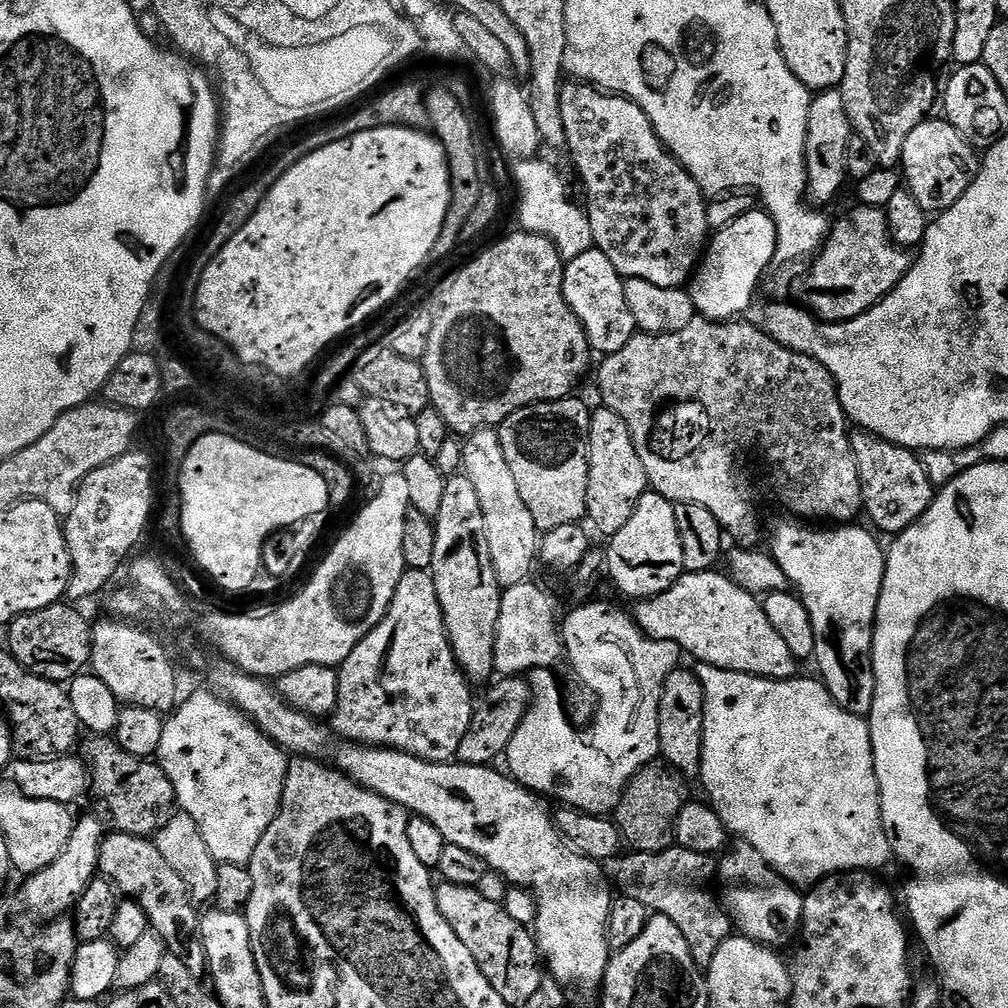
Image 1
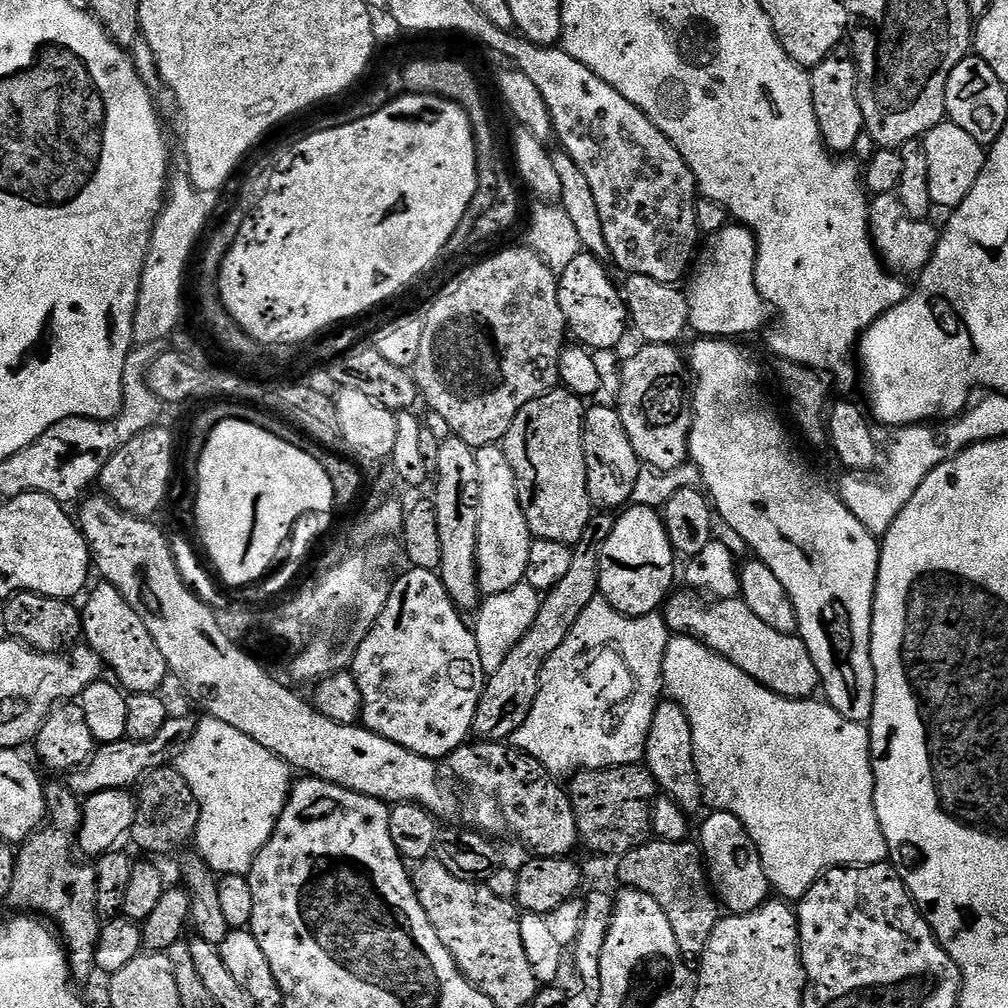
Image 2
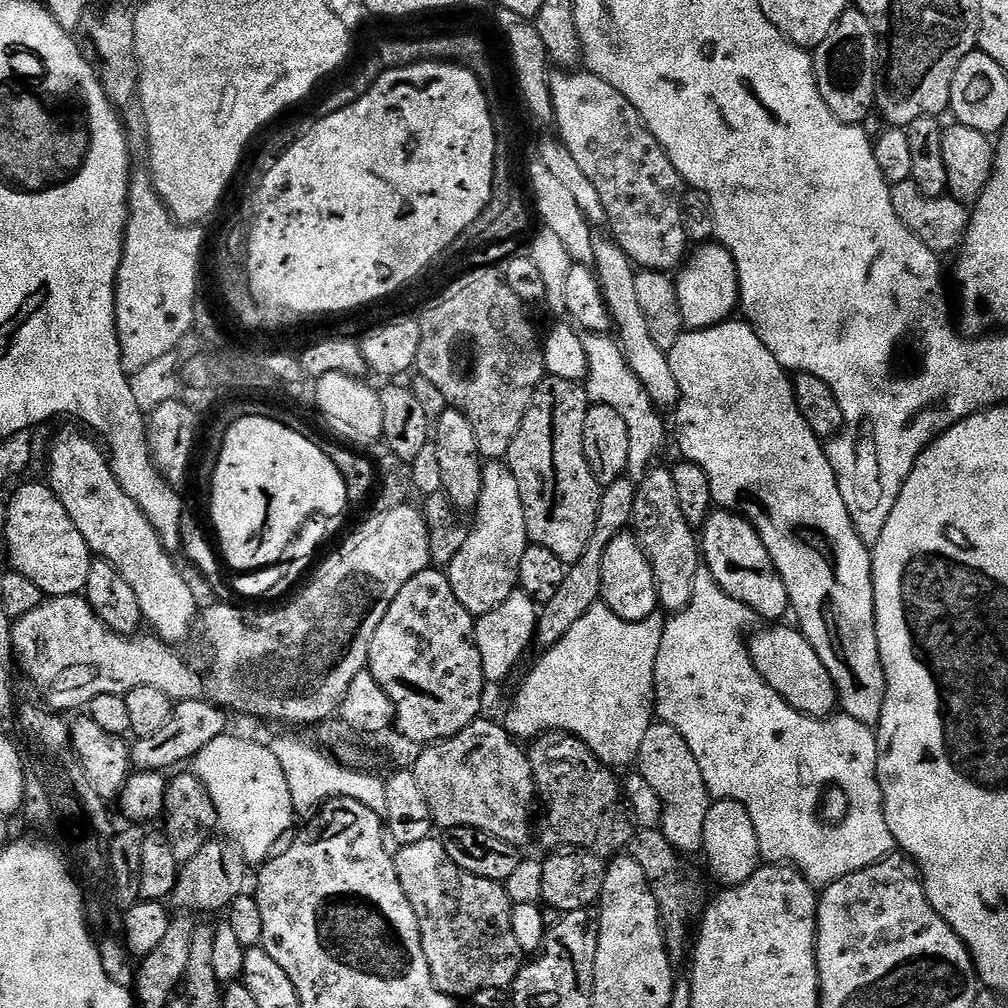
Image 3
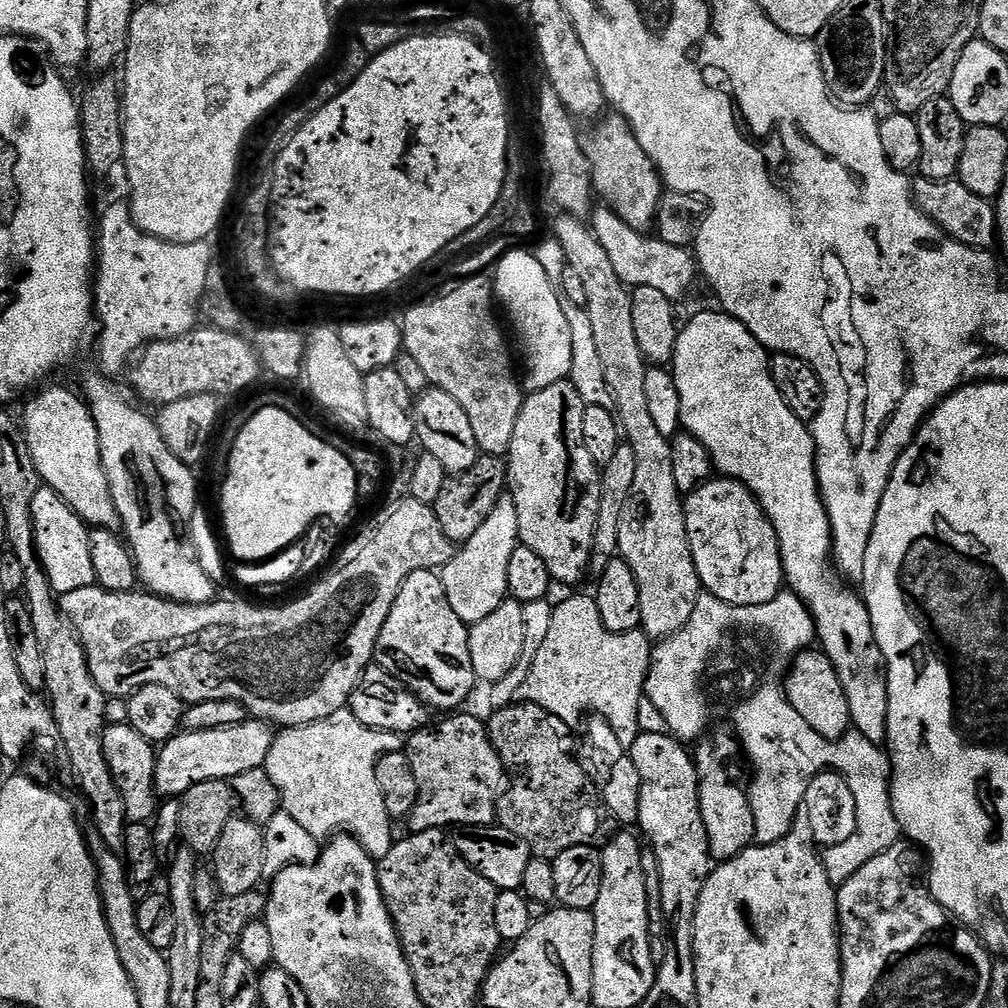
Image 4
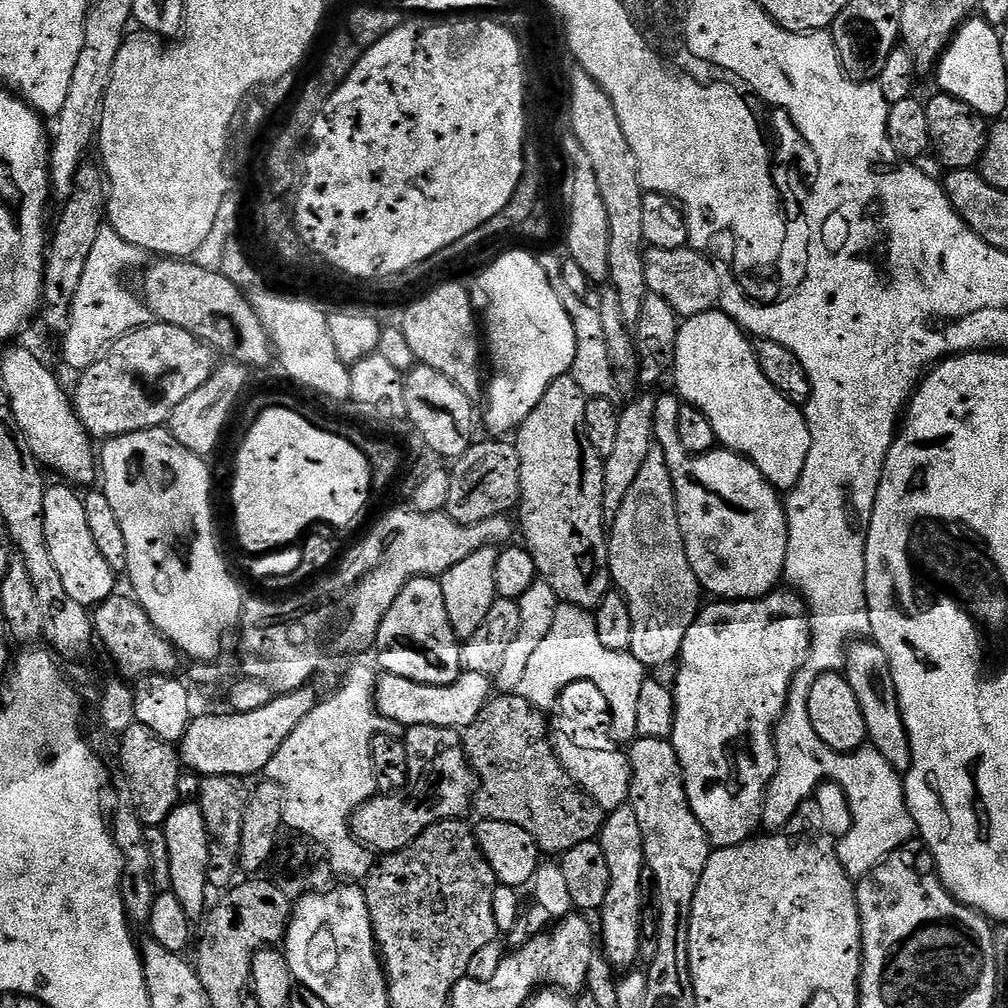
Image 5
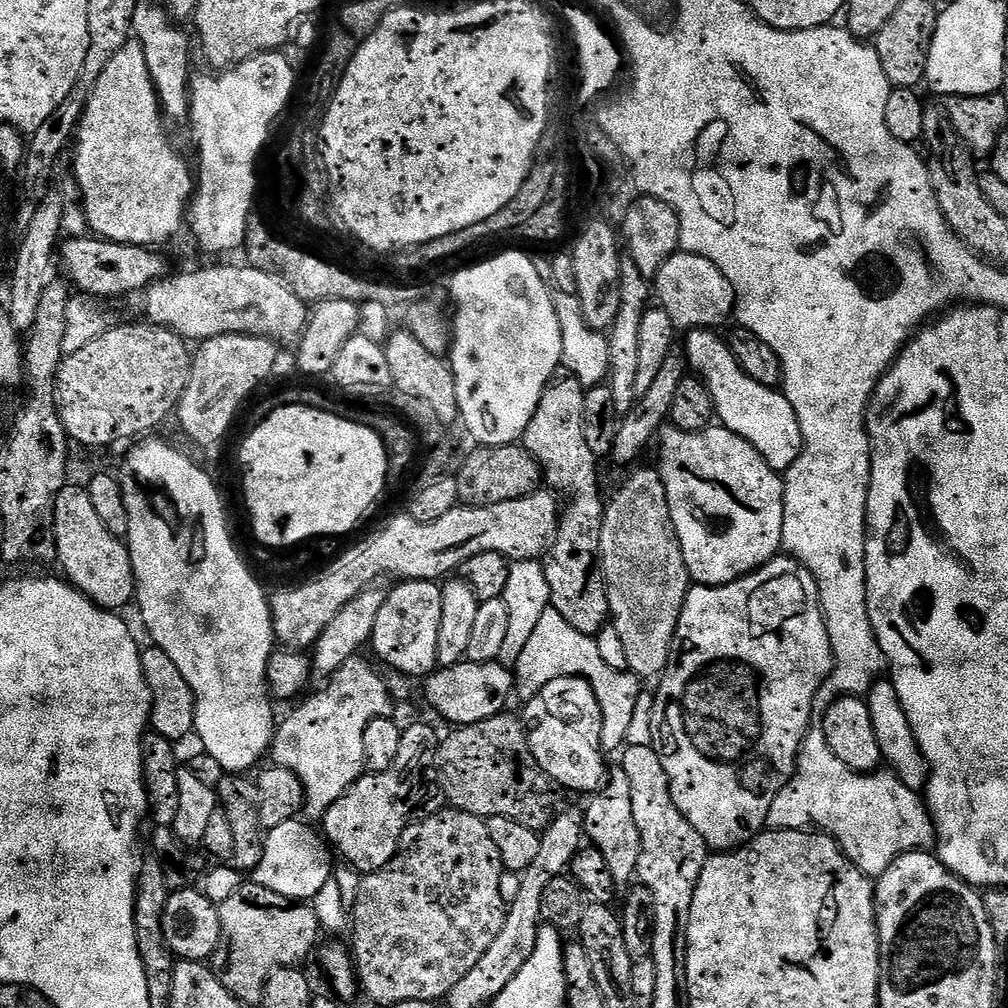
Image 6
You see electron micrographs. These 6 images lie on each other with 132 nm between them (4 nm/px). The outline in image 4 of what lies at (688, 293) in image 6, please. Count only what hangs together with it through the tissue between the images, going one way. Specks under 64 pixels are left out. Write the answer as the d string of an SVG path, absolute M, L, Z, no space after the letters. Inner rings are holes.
M607 206L593 207L590 213L590 227L602 250L606 250L618 278L629 289L650 286L653 290L666 294L666 298L680 302L695 286L696 276L698 280L698 265L695 255L689 249L670 246L670 242L662 242L655 235L626 226L626 222L622 222L622 218L618 218L618 214Z

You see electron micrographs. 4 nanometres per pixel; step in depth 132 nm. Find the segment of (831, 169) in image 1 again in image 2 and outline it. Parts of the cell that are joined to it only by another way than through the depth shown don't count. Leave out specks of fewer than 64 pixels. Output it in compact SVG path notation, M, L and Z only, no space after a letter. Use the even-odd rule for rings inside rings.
M841 46L830 53L817 68L810 72L810 94L814 98L814 114L828 151L848 154L853 151L858 134L864 130L862 106L858 106L858 70L856 61L847 47Z

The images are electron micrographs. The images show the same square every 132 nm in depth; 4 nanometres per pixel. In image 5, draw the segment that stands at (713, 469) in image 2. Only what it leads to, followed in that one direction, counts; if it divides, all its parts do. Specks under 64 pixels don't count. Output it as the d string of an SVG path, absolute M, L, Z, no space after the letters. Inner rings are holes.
M722 310L687 317L681 323L676 343L675 376L675 395L683 403L702 410L702 414L710 418L710 426L714 426L717 445L754 462L754 466L762 470L762 474L773 488L781 493L787 494L792 491L798 478L802 478L802 466L806 466L806 458L812 449L808 420L797 405L778 390L774 390L774 386L770 386L766 374L762 374L762 366L756 357L753 341L736 321L731 320ZM861 638L848 645L842 675L850 682L854 698L858 698L862 718L866 718L871 747L878 754L882 754L886 762L890 762L895 772L907 774L912 765L912 751L898 702L898 690L894 686L894 674L890 670L886 654L874 642Z

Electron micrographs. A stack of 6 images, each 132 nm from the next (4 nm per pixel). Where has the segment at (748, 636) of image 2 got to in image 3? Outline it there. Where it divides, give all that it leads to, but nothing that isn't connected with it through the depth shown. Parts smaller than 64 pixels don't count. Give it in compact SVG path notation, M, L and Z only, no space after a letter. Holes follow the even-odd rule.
M764 626L764 629L748 640L748 652L758 674L781 696L795 712L804 716L828 718L837 711L836 687L830 678L830 670L822 666L822 658L810 646L810 642L795 627Z

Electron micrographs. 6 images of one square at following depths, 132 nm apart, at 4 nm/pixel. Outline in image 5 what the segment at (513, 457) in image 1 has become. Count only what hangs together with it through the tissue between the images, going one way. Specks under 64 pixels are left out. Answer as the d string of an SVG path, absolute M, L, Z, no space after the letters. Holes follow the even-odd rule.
M571 374L559 376L546 390L542 402L538 402L538 406L534 406L532 413L522 421L518 431L515 433L514 443L520 459L520 503L518 505L520 524L518 520L518 532L519 535L520 532L524 535L524 540L522 540L523 547L527 548L534 558L536 575L539 579L547 582L550 590L554 590L554 594L563 603L573 604L585 610L594 610L602 602L602 598L606 598L606 594L613 587L613 583L610 566L608 565L609 533L606 531L606 517L604 514L604 462L602 457L594 450L594 446L590 446L588 435L584 429L586 426L586 406L588 401L589 397L584 395L582 386L578 386L578 382L574 382Z

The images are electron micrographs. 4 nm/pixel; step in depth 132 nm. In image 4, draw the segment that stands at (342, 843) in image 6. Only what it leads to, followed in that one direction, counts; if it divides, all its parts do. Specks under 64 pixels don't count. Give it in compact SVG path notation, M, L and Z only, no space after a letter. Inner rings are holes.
M452 714L444 720L440 725L435 728L435 726L429 726L427 728L419 728L418 731L411 733L406 740L406 751L408 757L410 758L410 766L414 766L414 778L418 778L418 802L414 806L414 810L409 814L406 827L409 833L414 832L425 832L431 828L443 828L447 829L448 824L451 826L463 826L465 824L496 824L496 805L497 801L492 800L492 788L503 789L506 784L506 773L504 770L504 763L500 760L500 755L498 750L492 745L492 740L488 736L488 725L483 719L479 720L476 716L456 716L460 714Z

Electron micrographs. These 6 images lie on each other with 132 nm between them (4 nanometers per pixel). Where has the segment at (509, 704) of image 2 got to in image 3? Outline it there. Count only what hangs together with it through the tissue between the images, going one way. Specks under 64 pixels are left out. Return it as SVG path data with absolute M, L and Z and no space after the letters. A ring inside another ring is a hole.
M628 478L616 480L601 491L598 518L594 522L594 534L590 538L590 546L586 546L586 554L582 554L578 562L567 565L562 586L556 591L554 598L550 598L550 602L546 602L539 609L534 639L536 648L553 648L564 637L566 630L570 630L570 626L574 626L574 622L578 622L578 618L582 618L582 614L586 614L586 610L590 610L600 600L602 554L608 543L631 525L635 497L636 484Z

